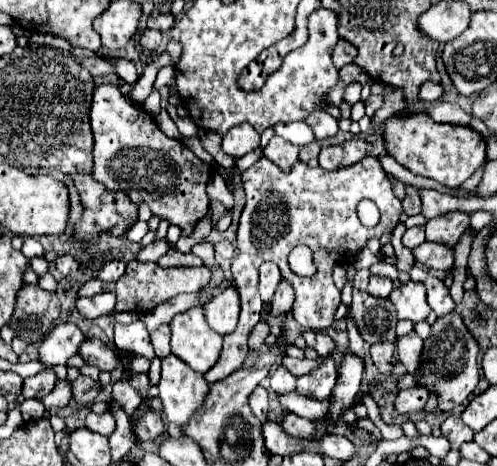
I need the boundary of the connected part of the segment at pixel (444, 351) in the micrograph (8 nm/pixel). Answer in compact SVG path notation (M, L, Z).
M457 312L445 314L435 320L435 324L431 326L431 336L423 344L421 364L415 374L415 384L437 396L441 412L451 412L455 406L463 404L469 398L469 394L479 382L479 370L477 370L479 352L481 352L479 342L465 326L461 314Z

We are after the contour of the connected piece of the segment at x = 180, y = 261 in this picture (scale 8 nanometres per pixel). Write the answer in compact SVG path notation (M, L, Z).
M171 248L171 252L167 252L167 256L161 256L157 260L157 264L159 266L167 266L167 268L171 268L171 266L185 266L185 256L193 256L193 254L183 254L177 248Z

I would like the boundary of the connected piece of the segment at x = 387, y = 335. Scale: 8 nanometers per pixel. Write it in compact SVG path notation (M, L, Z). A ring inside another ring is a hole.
M353 290L351 312L367 344L375 344L383 340L389 340L389 342L397 340L397 334L395 334L397 314L389 298L375 298L367 292Z

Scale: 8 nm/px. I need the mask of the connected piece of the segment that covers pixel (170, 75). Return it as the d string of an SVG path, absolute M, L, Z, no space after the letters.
M172 66L162 68L157 74L153 88L155 88L155 90L159 90L162 86L170 86L175 79L174 71L175 69Z

